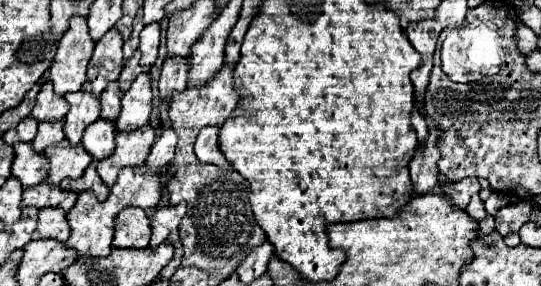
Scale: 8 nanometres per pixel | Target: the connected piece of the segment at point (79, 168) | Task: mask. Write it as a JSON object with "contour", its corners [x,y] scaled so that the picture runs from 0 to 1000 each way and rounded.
{"contour":[[[122,490],[111,510],[89,510],[81,538],[92,559],[92,601],[85,636],[111,643],[115,622],[148,622],[159,580],[170,566],[170,545],[155,524],[155,510],[129,510]]]}

